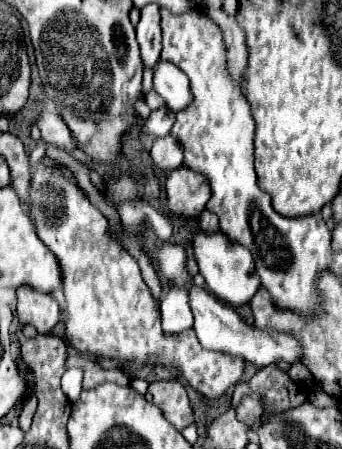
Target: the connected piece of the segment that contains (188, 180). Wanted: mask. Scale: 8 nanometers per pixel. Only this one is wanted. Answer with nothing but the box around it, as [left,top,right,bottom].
[166,167,210,217]

